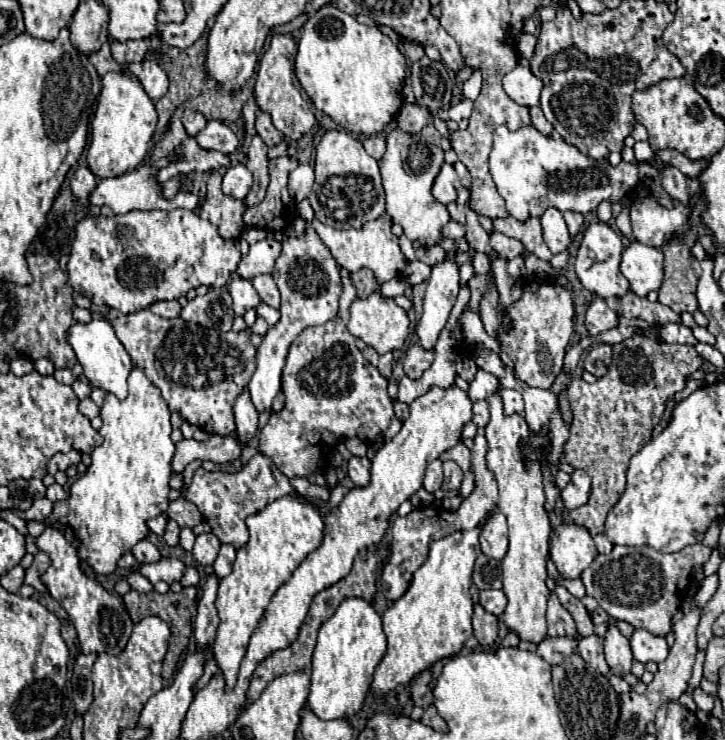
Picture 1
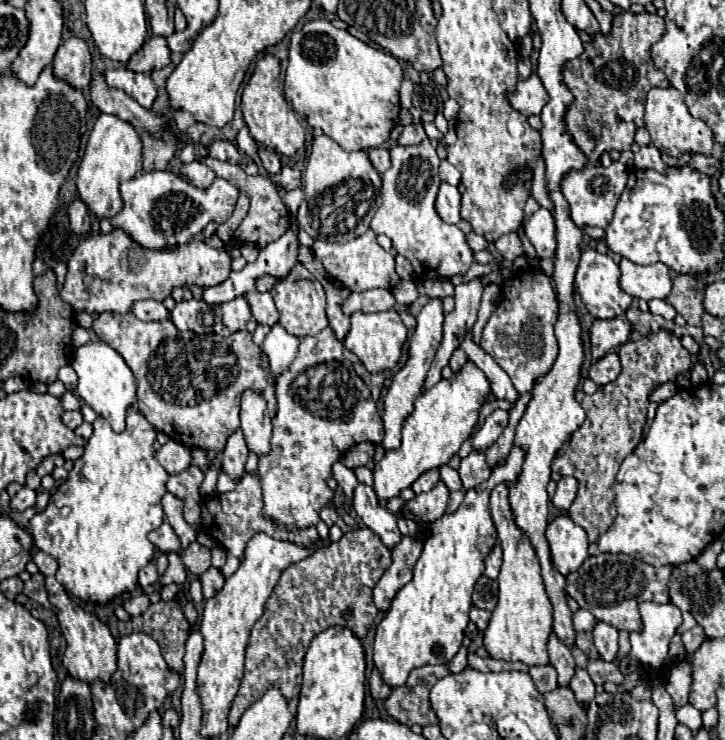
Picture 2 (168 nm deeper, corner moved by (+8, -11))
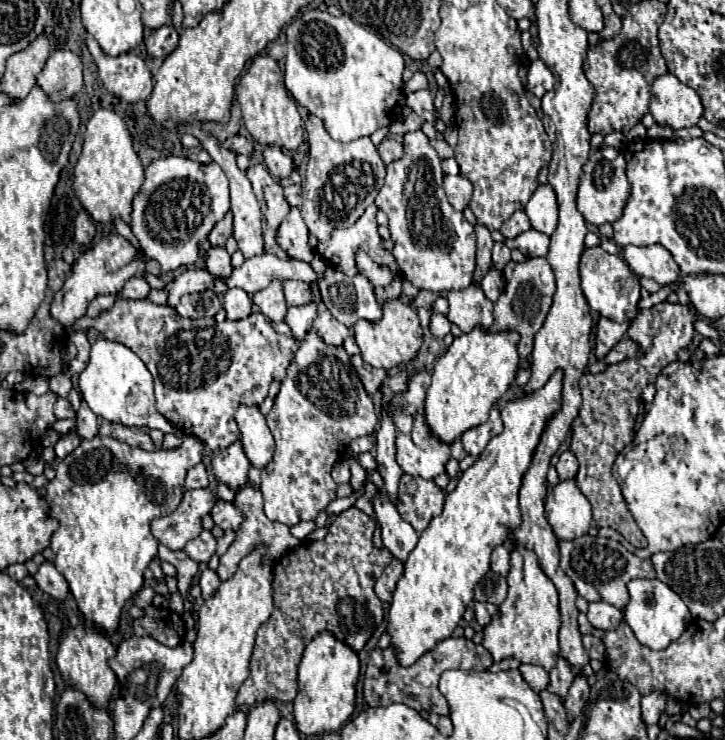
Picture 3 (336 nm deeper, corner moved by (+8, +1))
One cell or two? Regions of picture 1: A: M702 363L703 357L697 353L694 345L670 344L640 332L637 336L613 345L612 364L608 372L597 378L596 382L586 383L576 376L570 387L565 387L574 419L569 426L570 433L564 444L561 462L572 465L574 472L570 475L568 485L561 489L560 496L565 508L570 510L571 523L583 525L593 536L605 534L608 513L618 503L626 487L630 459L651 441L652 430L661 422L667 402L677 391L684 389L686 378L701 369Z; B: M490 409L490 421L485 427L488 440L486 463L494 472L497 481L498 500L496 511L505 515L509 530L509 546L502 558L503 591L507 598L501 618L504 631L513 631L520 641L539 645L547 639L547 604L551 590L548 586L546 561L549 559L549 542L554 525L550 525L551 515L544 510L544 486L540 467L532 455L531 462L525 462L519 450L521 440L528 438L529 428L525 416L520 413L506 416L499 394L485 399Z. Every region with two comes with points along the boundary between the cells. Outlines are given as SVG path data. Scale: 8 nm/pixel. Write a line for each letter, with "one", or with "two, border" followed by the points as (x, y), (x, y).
A: two, border (574, 468), (581, 468), (589, 476), (590, 492), (583, 504), (570, 510)
B: one

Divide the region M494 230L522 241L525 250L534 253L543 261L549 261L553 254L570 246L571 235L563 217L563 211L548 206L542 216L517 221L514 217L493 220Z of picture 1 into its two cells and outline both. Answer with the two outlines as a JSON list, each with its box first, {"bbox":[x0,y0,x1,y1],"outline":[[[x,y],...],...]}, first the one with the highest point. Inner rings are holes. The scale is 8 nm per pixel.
[{"bbox":[540,206,571,254],"outline":[[[548,206],[540,216],[543,241],[553,254],[560,253],[570,246],[571,235],[563,217],[563,211]]]},{"bbox":[493,217,553,261],"outline":[[[514,217],[498,218],[493,220],[494,230],[507,234],[522,241],[525,250],[534,253],[543,261],[549,261],[553,253],[543,241],[543,233],[539,217],[529,217],[526,221],[517,221]]]}]

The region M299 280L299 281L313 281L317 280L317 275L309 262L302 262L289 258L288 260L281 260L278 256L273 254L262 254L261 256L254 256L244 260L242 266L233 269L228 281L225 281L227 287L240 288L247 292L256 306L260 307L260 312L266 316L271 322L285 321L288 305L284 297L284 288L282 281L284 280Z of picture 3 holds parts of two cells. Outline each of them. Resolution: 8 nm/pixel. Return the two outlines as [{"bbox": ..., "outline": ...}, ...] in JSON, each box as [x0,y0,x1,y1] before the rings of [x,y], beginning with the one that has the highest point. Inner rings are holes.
[{"bbox":[225,253,317,297],"outline":[[[265,253],[244,260],[242,266],[233,269],[225,282],[229,289],[240,288],[252,297],[254,293],[266,288],[272,279],[309,282],[317,280],[317,275],[309,262],[293,258],[281,260],[278,256]]]},{"bbox":[251,279,288,322],"outline":[[[272,279],[263,290],[254,293],[251,297],[260,312],[271,322],[285,321],[288,305],[284,297],[282,281]]]}]

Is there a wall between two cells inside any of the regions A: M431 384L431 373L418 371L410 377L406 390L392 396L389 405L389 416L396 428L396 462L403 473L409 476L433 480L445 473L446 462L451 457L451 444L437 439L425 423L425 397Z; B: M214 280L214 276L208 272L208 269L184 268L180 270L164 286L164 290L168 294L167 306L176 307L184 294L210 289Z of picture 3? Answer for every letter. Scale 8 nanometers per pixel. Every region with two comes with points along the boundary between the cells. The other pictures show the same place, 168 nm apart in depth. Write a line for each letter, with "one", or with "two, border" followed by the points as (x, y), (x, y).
A: one
B: one

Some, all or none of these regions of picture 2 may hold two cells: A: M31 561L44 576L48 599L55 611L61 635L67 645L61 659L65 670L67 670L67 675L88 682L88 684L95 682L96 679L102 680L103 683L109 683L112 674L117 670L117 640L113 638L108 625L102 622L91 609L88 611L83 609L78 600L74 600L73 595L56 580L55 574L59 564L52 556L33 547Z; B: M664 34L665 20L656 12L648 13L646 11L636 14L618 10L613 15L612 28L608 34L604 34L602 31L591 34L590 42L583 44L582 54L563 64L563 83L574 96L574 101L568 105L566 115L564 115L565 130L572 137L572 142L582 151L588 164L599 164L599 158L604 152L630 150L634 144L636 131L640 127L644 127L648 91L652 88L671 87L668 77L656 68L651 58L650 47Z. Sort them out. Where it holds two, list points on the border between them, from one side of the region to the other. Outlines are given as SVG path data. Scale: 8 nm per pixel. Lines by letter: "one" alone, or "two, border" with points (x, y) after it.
A: one
B: one

